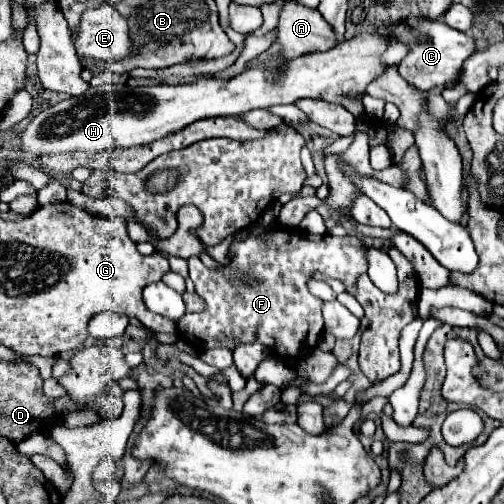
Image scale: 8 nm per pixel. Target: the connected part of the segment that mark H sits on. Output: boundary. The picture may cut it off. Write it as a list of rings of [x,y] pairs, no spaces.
[[[381,32],[359,34],[351,40],[341,42],[331,52],[311,54],[311,56],[301,56],[301,58],[289,60],[281,68],[279,84],[267,84],[263,72],[247,70],[227,82],[207,78],[207,80],[199,80],[195,84],[179,84],[179,86],[145,88],[145,86],[113,84],[113,86],[89,88],[83,96],[61,100],[61,102],[49,106],[47,110],[39,112],[21,132],[21,150],[39,158],[45,154],[51,156],[51,154],[65,154],[65,152],[105,152],[105,150],[113,150],[113,148],[131,148],[131,146],[149,144],[163,136],[179,132],[181,128],[189,126],[195,120],[215,118],[215,116],[241,116],[255,108],[271,108],[275,104],[293,104],[299,98],[317,98],[317,100],[337,102],[337,104],[343,104],[347,110],[351,110],[359,118],[359,116],[363,116],[363,106],[355,104],[355,100],[351,104],[347,104],[345,100],[339,100],[339,96],[355,96],[355,92],[365,92],[365,88],[387,70],[387,64],[381,62],[379,56],[387,50],[389,44],[391,44],[391,38],[387,34],[381,34]]]

